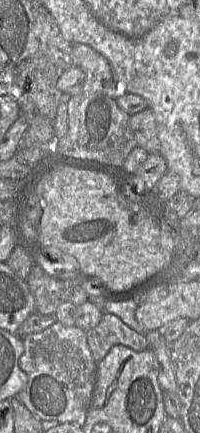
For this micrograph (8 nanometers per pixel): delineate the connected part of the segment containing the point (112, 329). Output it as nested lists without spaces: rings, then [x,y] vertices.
[[[104,313],[98,325],[86,331],[87,343],[96,363],[100,362],[115,345],[124,345],[136,352],[146,350],[145,335],[128,327],[120,318]]]

